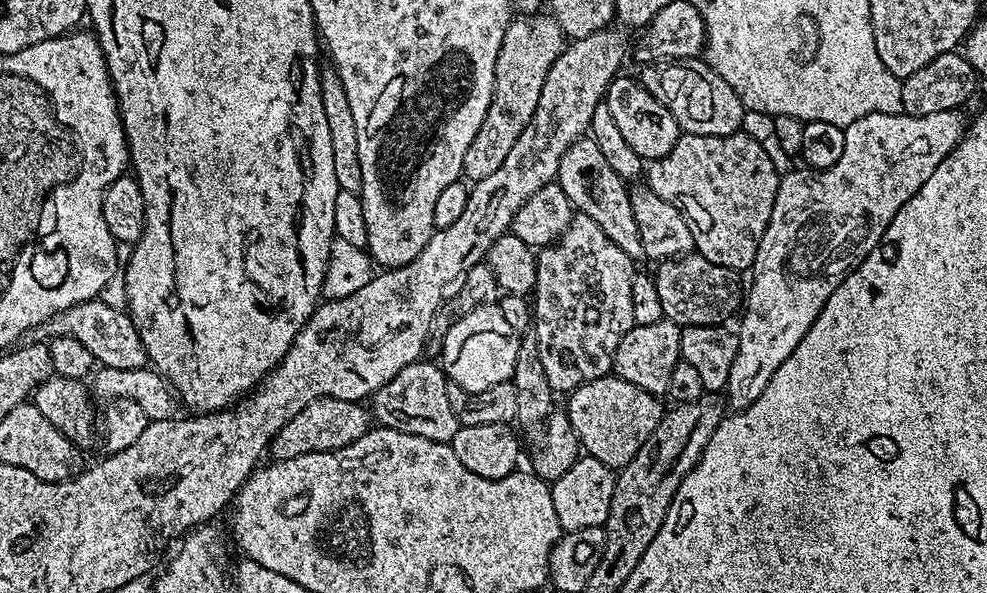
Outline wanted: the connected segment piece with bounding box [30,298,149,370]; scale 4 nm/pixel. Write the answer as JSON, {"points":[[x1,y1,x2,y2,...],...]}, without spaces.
{"points":[[103,299,87,300,81,304,76,304,72,308,68,308,64,312,59,312,56,316,50,317,46,322,39,324,32,329,30,336,36,342,50,342,55,336,69,336,78,342,82,342,82,346,86,346,86,350,91,354,93,361,97,365,104,368,113,368,114,370,138,370,145,367,149,363,146,350,142,346,142,340,138,334,138,330,134,326,132,317,127,311,111,308,108,304,103,304]]}

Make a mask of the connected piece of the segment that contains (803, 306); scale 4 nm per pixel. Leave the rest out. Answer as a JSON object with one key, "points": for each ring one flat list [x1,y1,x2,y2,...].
{"points":[[960,110,943,112,942,114,930,114,929,116,905,116,903,114,882,114,881,112,866,114,862,118,858,118,858,122,854,122,850,127,844,129,842,158,838,158,838,162,834,162,834,166,823,170,803,170,804,172,787,173,785,171,781,175,780,185,776,191,774,206,772,207,772,217,769,218,766,230,762,234,760,245,758,246,758,254,754,258,750,269,752,285,749,288,747,285,746,303,743,305,742,315,739,317,739,320,741,319,740,328,738,327,736,338,738,354,734,358,734,363,730,365,730,378,728,379,728,387,726,389,729,409,732,412,741,412,750,406,754,406,754,402,760,399,762,390,768,389,768,385,775,381,778,366,782,366,782,362,792,359,793,354,799,349,802,338,806,338,808,331,811,328,815,328,818,314,830,303,834,290,838,290,841,282,846,280,851,272,855,272,860,267,861,262,875,250,882,238,882,234,886,230,886,226,890,226,894,214,898,214,898,210,902,210,905,202,920,189,922,182,926,182,926,178,930,178,930,174,934,174,938,162,942,162,948,157,948,152,956,148,960,137,966,131,964,114]]}

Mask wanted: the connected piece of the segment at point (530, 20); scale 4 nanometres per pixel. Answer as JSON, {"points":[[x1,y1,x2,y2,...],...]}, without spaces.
{"points":[[540,15,513,19,502,38,492,101,478,134,474,134,474,142,470,142,470,150,466,150,463,175,469,176,469,181,477,182,487,178,494,170,509,163,508,155,517,151,518,134,522,134,530,118,534,118,534,110,542,94,542,82,546,82,546,74,550,74,550,68,565,50,564,32,551,15]]}

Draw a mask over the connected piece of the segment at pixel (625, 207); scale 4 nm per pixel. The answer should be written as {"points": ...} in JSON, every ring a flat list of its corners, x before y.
{"points":[[590,138,575,140,562,154,562,162,558,162,558,174,555,183,562,186,566,198,573,209,581,216,588,216,610,238,610,242,621,246,639,245,638,222,634,222,632,203,628,198,629,185,610,166,606,166,606,158,602,158,602,150]]}

